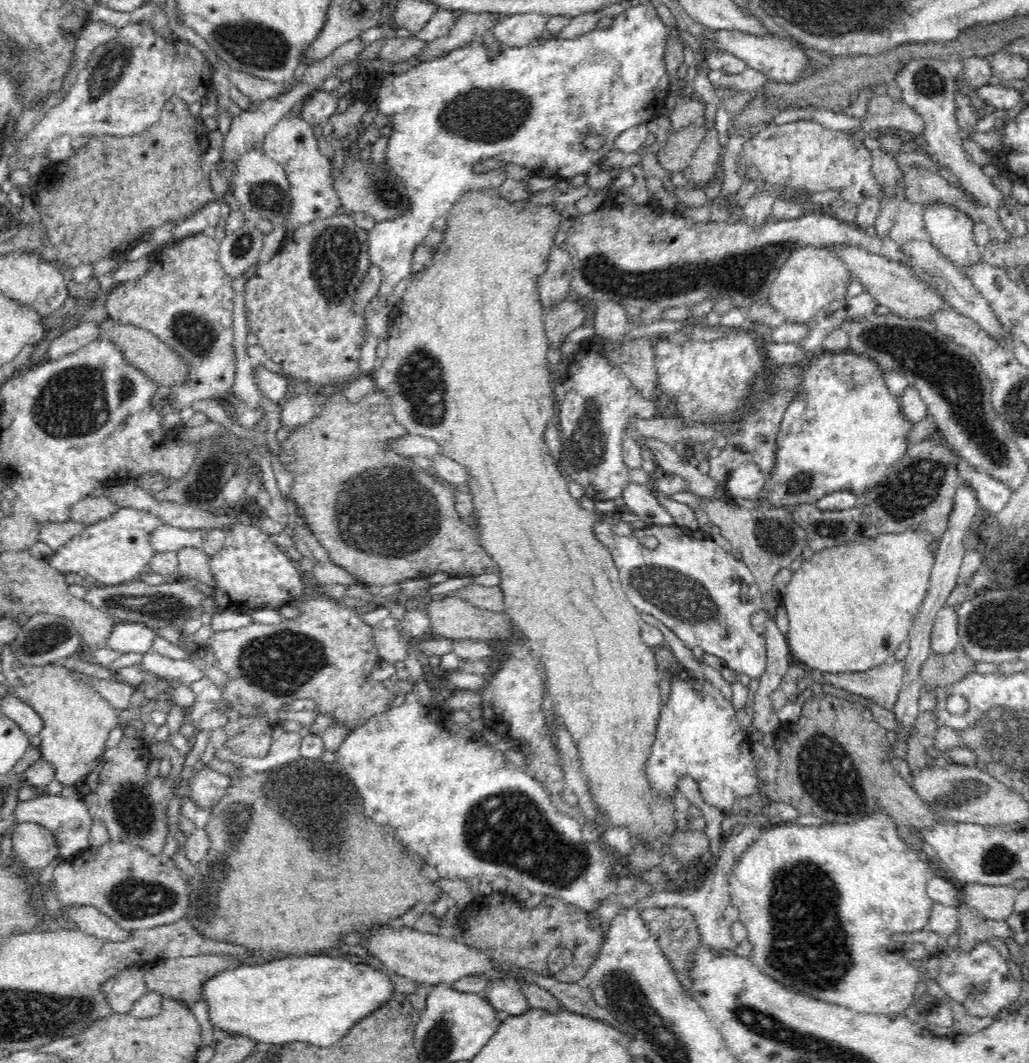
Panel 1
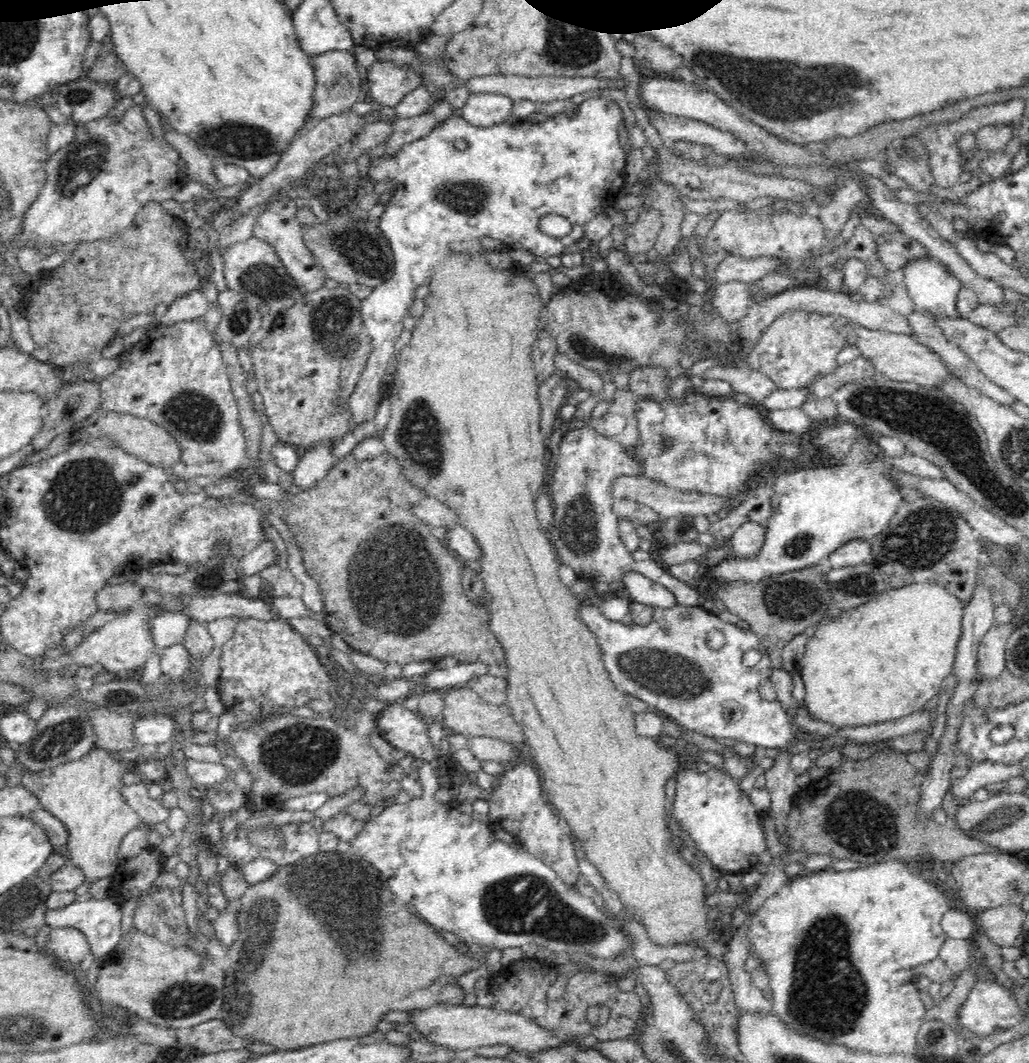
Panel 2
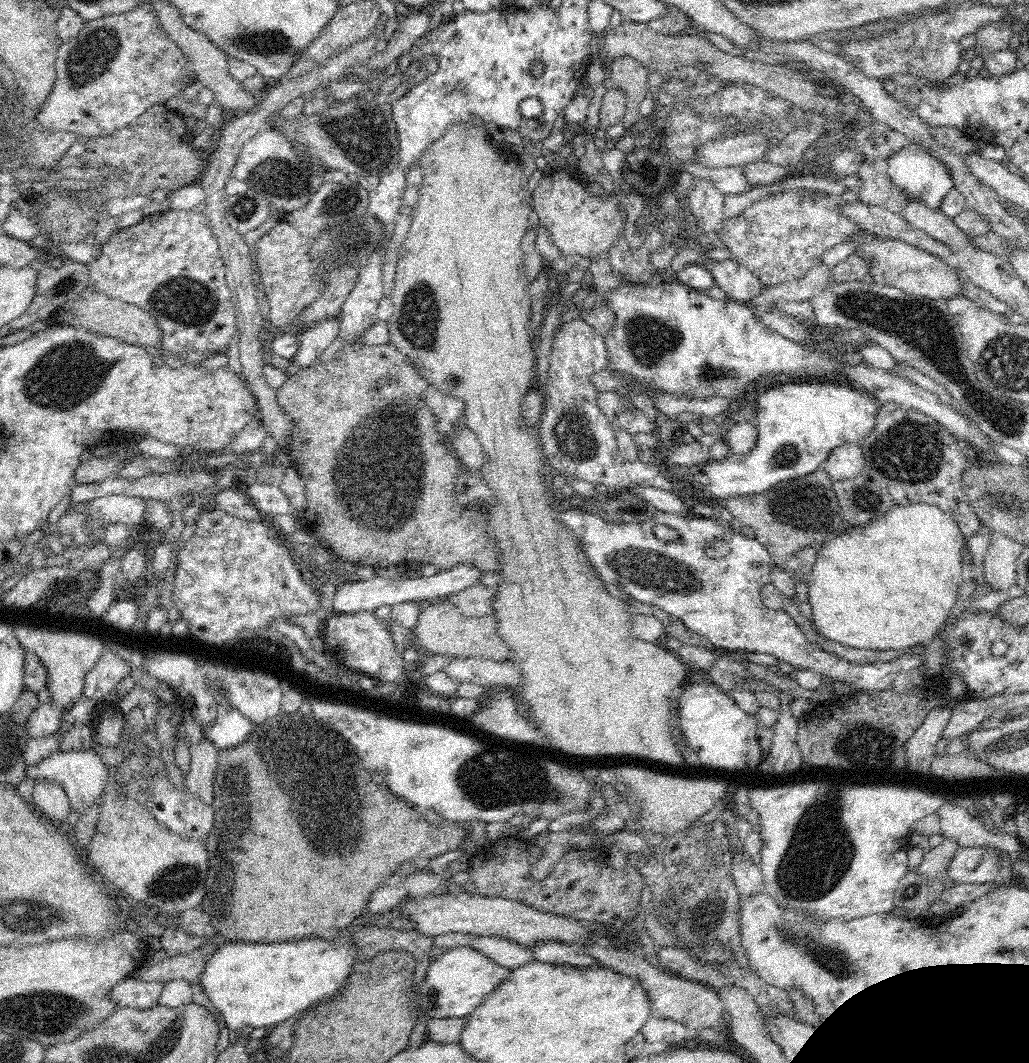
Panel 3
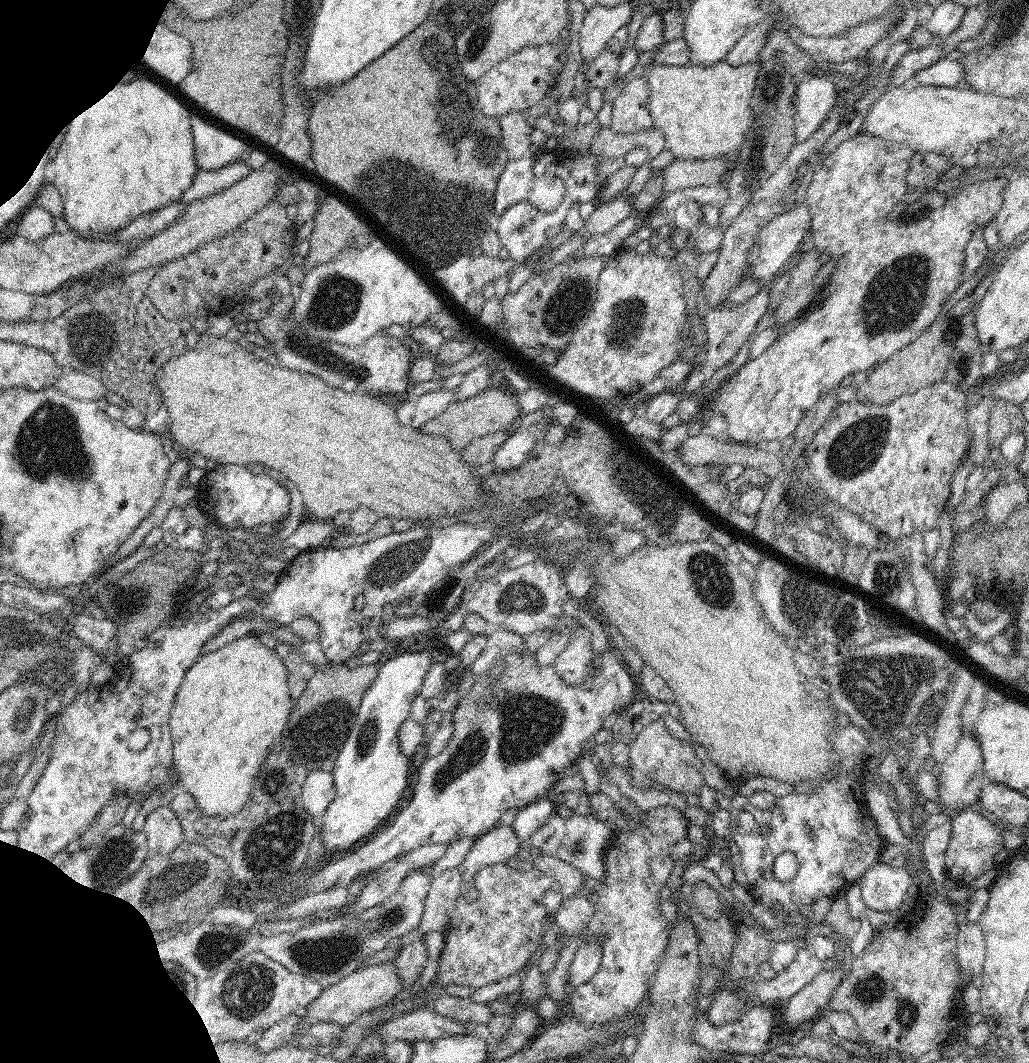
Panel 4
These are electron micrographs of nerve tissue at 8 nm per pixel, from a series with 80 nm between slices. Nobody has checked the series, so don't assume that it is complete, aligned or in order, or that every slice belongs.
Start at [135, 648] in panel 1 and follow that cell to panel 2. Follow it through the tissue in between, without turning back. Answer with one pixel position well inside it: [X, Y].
[155, 729]

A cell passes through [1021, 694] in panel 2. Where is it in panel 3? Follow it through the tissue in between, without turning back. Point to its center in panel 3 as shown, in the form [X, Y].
[1018, 611]

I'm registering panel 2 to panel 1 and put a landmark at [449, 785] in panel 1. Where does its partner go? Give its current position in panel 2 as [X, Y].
[466, 870]

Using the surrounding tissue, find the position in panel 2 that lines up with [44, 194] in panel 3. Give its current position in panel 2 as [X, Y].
[46, 302]

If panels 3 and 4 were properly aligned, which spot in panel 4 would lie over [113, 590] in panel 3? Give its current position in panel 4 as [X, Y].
[712, 216]

